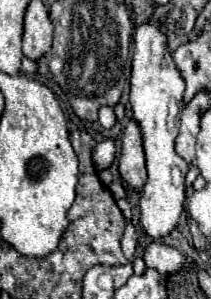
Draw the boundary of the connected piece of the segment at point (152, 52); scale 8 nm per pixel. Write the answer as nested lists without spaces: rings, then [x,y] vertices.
[[[144,22],[136,26],[132,78],[130,78],[130,104],[144,138],[148,182],[142,188],[140,212],[142,212],[142,228],[152,238],[168,236],[170,230],[176,226],[184,208],[186,198],[184,176],[188,172],[188,162],[174,150],[174,140],[178,136],[180,126],[180,114],[184,110],[182,102],[184,88],[186,82],[180,76],[168,50],[168,36],[160,30],[156,22]]]

